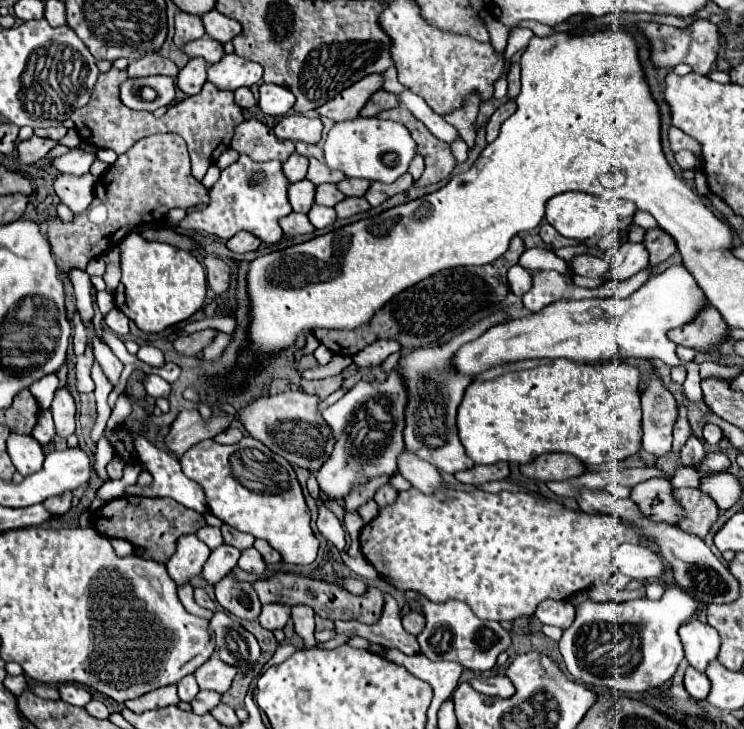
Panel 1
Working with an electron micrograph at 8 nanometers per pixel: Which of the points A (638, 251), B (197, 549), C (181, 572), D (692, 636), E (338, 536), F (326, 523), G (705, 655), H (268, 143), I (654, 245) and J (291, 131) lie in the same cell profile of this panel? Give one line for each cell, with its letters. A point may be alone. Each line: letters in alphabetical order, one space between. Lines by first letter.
A
B C
D G
E F
H
I
J

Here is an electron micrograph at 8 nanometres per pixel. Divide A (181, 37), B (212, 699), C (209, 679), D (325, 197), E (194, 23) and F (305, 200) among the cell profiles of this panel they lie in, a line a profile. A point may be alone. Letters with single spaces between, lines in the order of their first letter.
A E
B
C
D
F

